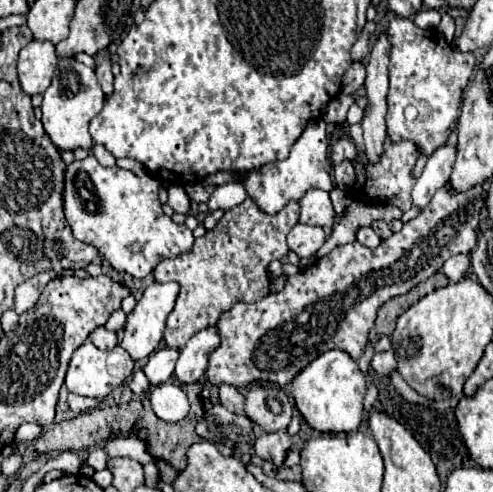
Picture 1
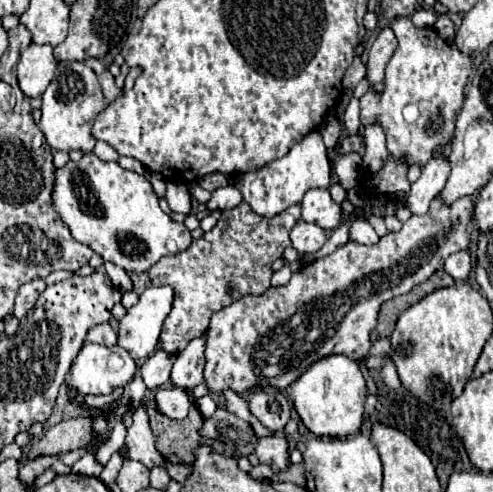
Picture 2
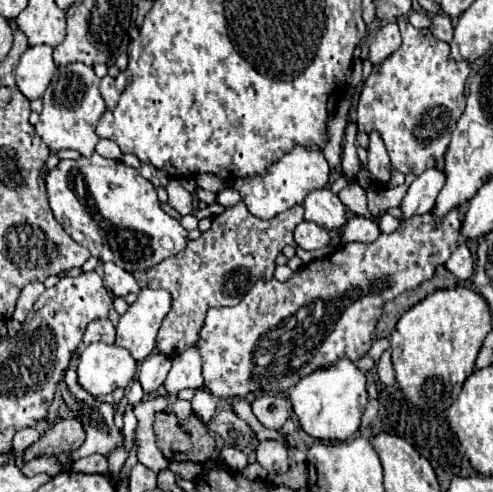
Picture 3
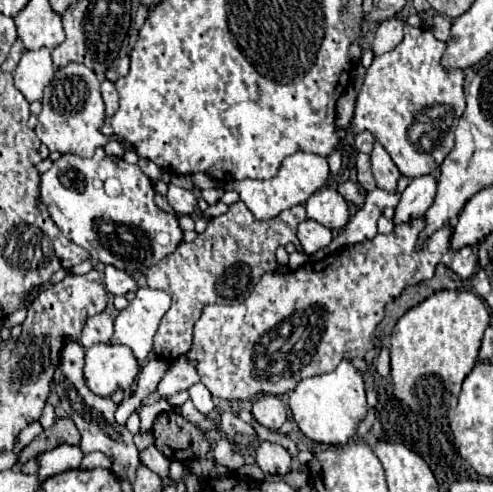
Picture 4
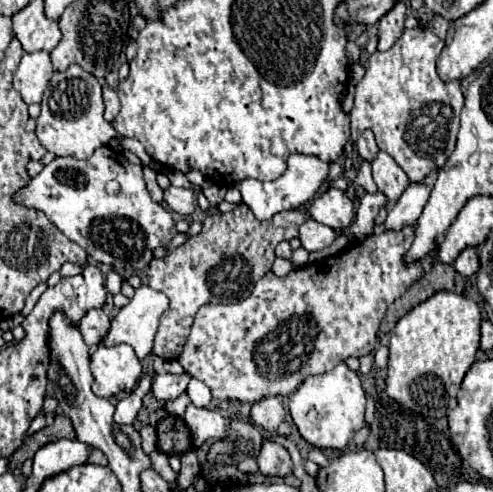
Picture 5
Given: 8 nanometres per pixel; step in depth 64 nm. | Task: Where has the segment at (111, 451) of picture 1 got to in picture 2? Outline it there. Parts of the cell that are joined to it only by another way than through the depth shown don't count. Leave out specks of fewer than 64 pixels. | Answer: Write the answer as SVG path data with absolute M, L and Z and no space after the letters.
M148 400L144 406L134 410L134 424L128 428L126 446L128 446L128 458L138 460L148 468L164 466L164 458L154 446L154 434L148 422L148 408L156 408L156 400Z

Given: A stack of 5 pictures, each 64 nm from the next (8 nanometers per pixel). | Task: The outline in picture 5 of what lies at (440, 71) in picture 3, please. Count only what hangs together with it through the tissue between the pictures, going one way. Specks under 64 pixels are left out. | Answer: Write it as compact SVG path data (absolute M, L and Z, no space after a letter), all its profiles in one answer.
M426 28L404 30L390 50L374 52L370 56L366 74L356 84L356 92L354 92L354 108L350 112L352 140L358 140L360 132L370 128L376 136L380 150L388 152L412 182L422 182L426 176L438 172L446 164L446 160L450 158L456 146L464 96L460 90L460 82L442 82L436 72L436 58L440 56L442 48L444 42Z

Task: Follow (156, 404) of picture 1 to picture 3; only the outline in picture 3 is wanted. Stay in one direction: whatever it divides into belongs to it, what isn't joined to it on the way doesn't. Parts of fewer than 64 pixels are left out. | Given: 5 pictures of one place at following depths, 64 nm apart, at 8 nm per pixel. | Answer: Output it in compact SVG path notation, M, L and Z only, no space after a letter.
M170 398L170 410L168 410L168 412L176 414L176 416L180 416L180 418L188 418L188 416L194 414L190 402L186 402L186 400L176 400L176 398Z

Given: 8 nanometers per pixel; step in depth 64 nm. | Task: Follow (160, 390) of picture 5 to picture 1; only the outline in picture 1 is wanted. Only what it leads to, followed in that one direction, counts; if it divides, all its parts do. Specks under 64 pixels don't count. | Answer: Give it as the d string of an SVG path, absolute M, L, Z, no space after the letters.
M208 326L206 330L198 332L180 352L176 362L174 376L180 384L196 384L204 380L204 370L208 366L210 352L220 344L216 326Z

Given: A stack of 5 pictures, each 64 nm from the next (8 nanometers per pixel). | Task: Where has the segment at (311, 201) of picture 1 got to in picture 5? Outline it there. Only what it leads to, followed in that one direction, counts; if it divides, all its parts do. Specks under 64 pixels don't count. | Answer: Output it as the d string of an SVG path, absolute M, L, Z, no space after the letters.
M328 188L324 194L316 196L310 202L308 212L316 222L326 224L340 232L348 228L354 220L354 202L346 196L346 192Z

